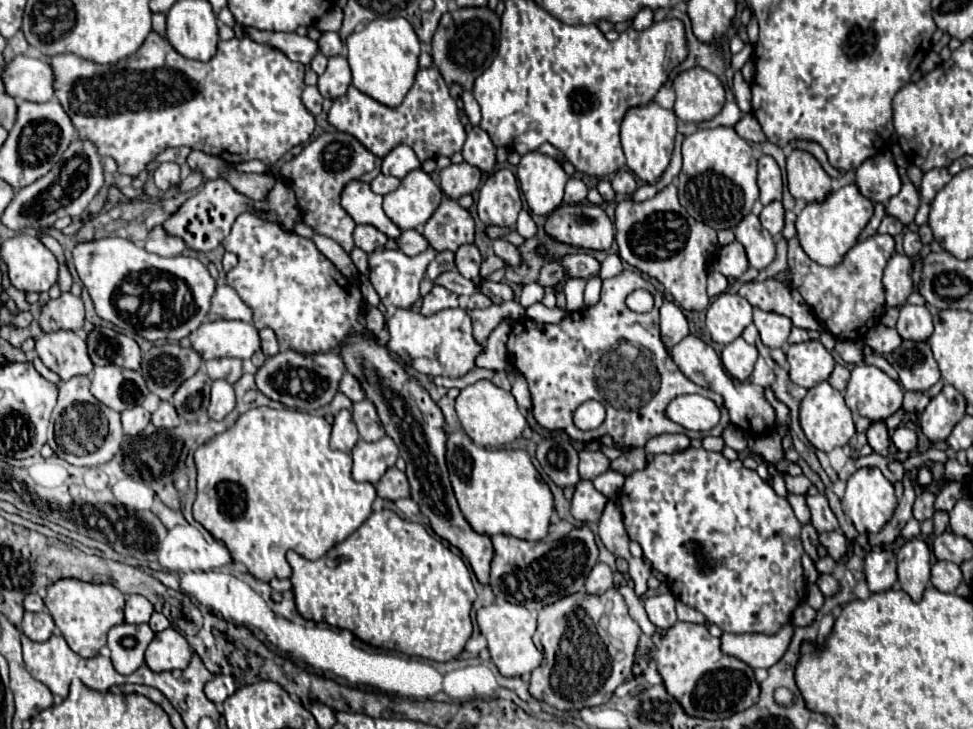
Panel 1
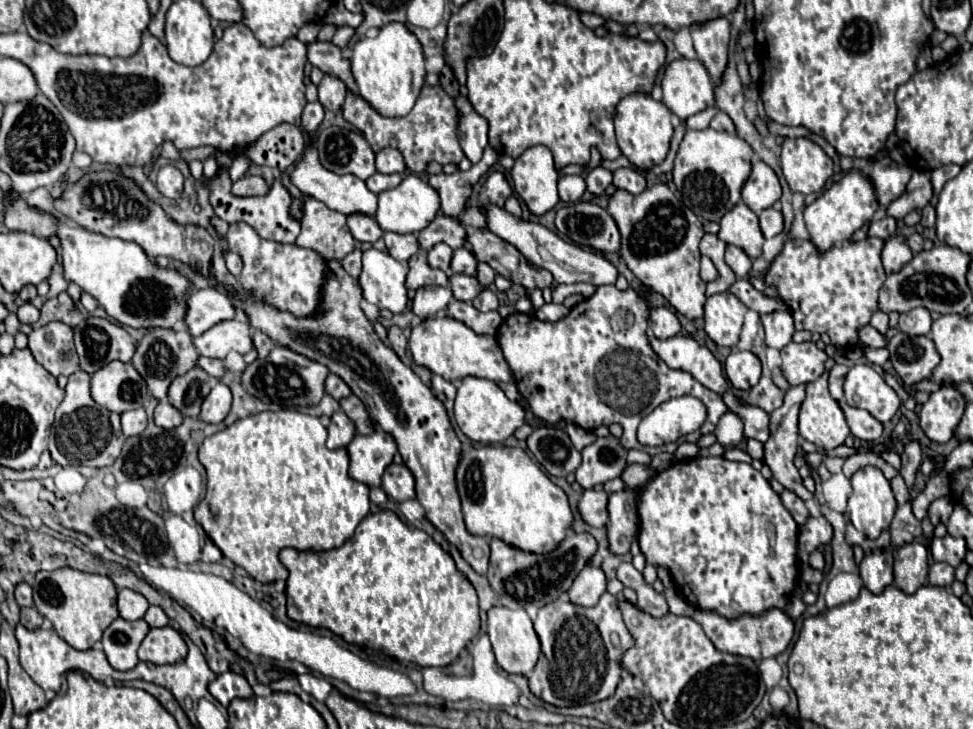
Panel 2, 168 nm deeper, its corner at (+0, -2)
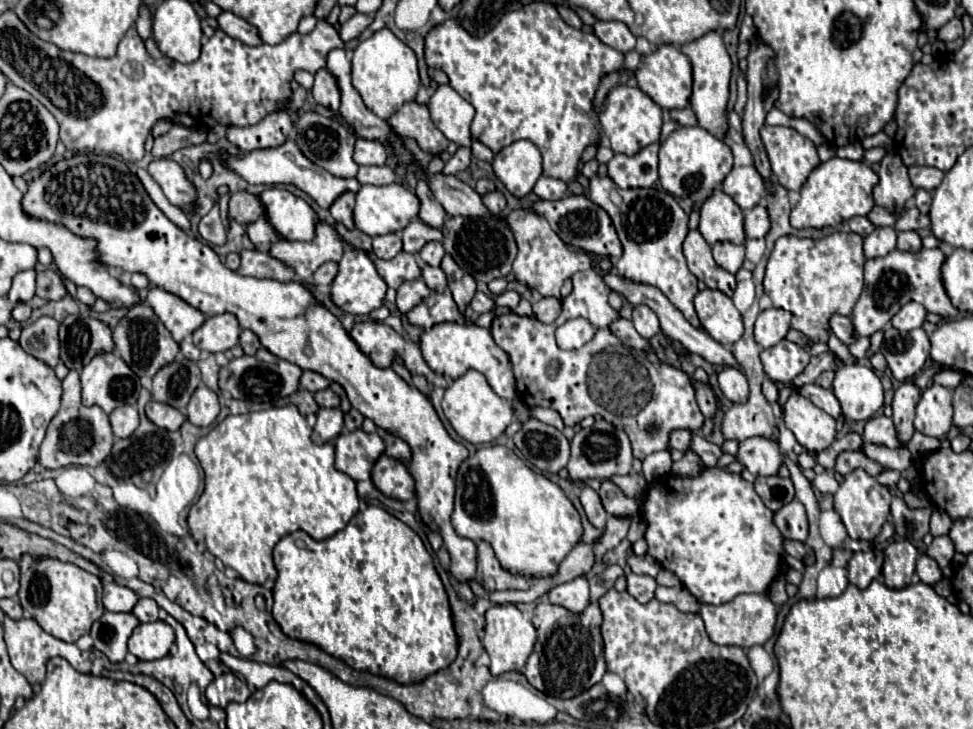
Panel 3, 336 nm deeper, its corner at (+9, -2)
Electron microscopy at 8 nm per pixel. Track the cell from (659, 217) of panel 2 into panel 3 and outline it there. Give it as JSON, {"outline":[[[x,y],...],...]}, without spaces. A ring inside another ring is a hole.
{"outline":[[[594,176],[590,180],[590,200],[608,212],[618,232],[620,244],[624,248],[622,258],[616,264],[620,276],[632,278],[636,282],[652,284],[668,296],[668,300],[684,314],[684,318],[700,328],[700,320],[694,310],[694,296],[698,294],[698,280],[686,266],[686,258],[682,252],[682,242],[688,234],[688,214],[680,208],[680,204],[664,190],[658,188],[630,188],[620,190],[612,180]],[[618,190],[622,196],[622,204],[616,206],[610,200],[610,192]]]}

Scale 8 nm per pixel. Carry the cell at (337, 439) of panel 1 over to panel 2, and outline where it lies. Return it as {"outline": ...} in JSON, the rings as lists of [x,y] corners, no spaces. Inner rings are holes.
{"outline":[[[337,410],[331,416],[331,424],[327,428],[329,438],[327,438],[327,448],[345,448],[353,436],[355,436],[355,424],[345,416],[345,412]]]}

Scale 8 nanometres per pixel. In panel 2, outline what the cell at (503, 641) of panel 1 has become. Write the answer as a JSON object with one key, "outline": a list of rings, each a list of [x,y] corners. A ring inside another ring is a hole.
{"outline":[[[495,606],[489,610],[489,630],[487,630],[491,644],[493,644],[493,652],[497,658],[497,664],[507,672],[507,674],[527,674],[535,668],[537,658],[541,654],[541,644],[539,638],[535,634],[533,622],[527,616],[525,610],[511,610],[505,606]]]}

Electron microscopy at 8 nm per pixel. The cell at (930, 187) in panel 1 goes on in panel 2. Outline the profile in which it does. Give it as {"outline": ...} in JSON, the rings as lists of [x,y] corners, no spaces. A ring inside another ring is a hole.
{"outline":[[[913,172],[905,194],[889,204],[887,216],[893,216],[895,220],[903,220],[905,214],[909,214],[911,210],[921,210],[923,206],[927,206],[931,194],[933,188],[931,188],[929,172]]]}

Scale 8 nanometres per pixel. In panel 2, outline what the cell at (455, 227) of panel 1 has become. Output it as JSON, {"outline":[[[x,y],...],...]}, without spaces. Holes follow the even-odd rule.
{"outline":[[[437,214],[435,220],[425,230],[419,232],[417,242],[421,244],[421,250],[429,250],[439,242],[449,244],[455,250],[465,246],[465,228],[455,218]]]}

